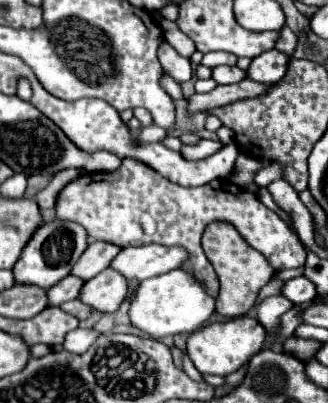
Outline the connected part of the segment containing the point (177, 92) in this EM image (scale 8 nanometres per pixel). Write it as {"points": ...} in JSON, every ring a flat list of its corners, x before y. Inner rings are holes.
{"points":[[164,74,162,76,162,86,164,86,164,90,174,98,174,100,180,100,180,98,184,98,184,100,188,100,184,94,182,94,182,88,180,88,180,84,178,82,174,82,168,74]]}

